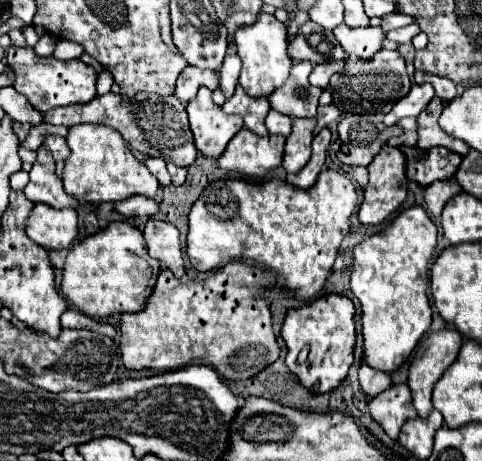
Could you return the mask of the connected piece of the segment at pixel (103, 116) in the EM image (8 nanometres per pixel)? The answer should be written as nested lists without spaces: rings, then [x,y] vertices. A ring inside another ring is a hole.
[[[105,93],[91,99],[87,105],[67,105],[59,109],[51,109],[51,113],[43,115],[45,123],[53,125],[65,125],[73,127],[79,123],[101,123],[117,129],[125,143],[131,149],[137,149],[149,157],[163,157],[169,163],[175,163],[179,167],[189,167],[197,159],[195,141],[191,137],[189,121],[185,105],[175,97],[161,97],[155,93],[147,95],[135,95],[135,97],[123,97],[123,93]]]

